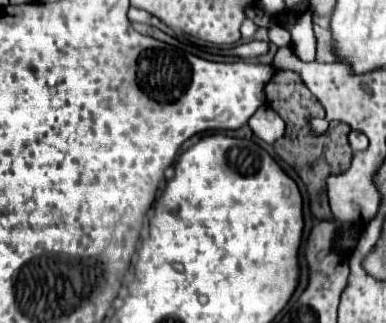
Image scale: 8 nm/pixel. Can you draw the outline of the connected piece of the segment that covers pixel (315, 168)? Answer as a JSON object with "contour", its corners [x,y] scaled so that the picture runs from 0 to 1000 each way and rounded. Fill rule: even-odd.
{"contour":[[[744,214],[712,220],[712,232],[702,238],[702,251],[687,269],[687,288],[692,288],[697,331],[712,337],[728,356],[728,368],[744,381],[738,418],[707,443],[712,474],[733,498],[744,498],[775,536],[785,567],[795,573],[795,598],[801,598],[811,666],[821,678],[858,678],[842,554],[852,542],[878,542],[878,536],[899,529],[904,511],[909,511],[915,467],[909,467],[904,437],[899,437],[899,418],[909,406],[904,387],[894,387],[883,375],[858,375],[852,399],[837,418],[811,418],[801,375],[811,362],[842,362],[842,344],[837,344],[837,325],[795,276],[795,263],[780,251],[775,226],[764,226],[764,220],[744,220]]]}

